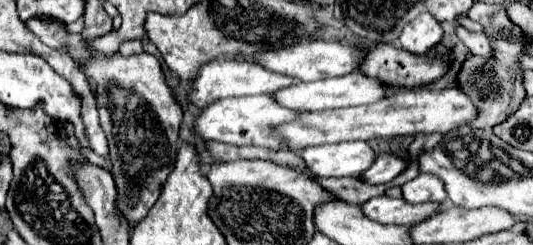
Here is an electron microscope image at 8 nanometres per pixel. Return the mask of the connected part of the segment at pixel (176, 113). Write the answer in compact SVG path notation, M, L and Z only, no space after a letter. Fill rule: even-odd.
M31 18L31 22L25 22L25 26L47 46L51 48L61 48L67 46L69 52L83 62L83 70L89 76L89 80L95 84L95 98L97 98L97 110L99 110L99 122L101 128L107 136L109 142L109 160L111 160L111 176L115 180L115 188L117 188L117 202L115 208L117 212L129 222L129 226L137 224L139 220L143 220L149 212L149 208L157 202L163 184L167 182L175 160L177 160L177 144L179 144L179 124L183 118L183 110L179 106L179 102L175 100L173 90L169 88L167 80L165 80L165 72L161 68L161 62L143 52L143 54L135 54L135 56L121 56L121 54L113 54L109 58L99 58L99 56L91 56L85 48L85 40L81 38L81 34L67 34L63 24L55 22L55 20L43 20L43 18ZM117 100L123 100L123 106L117 112Z

